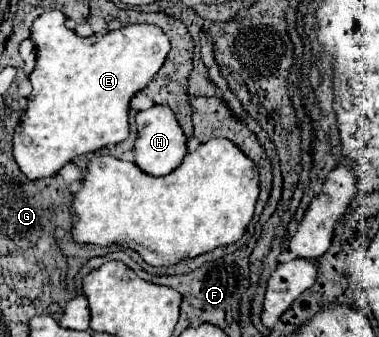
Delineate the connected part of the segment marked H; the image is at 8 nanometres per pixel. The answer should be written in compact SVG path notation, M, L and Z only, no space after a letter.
M155 105L147 111L139 111L137 129L139 129L139 137L135 141L135 163L149 175L155 175L155 177L169 175L187 157L187 153L189 153L187 137L179 125L179 119L167 105Z

